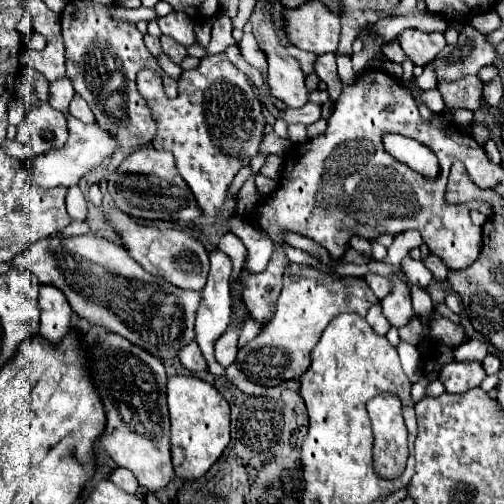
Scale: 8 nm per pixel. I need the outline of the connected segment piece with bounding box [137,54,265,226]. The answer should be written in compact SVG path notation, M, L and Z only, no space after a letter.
M215 54L215 56L205 56L201 64L193 70L185 70L179 78L179 96L177 98L167 98L163 92L161 76L155 70L141 70L137 74L137 88L141 96L147 100L147 106L151 108L153 120L157 124L157 134L151 140L155 150L169 150L175 156L177 170L181 178L189 184L197 206L201 208L203 220L213 226L219 220L219 212L229 200L229 188L235 178L235 174L243 168L249 166L251 158L257 156L259 144L263 140L263 130L265 130L265 118L261 114L261 102L255 98L255 88L247 80L247 76L227 60L225 54Z

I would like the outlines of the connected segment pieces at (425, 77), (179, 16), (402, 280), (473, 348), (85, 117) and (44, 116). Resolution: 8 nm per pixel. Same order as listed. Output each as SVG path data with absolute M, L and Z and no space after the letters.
M431 64L425 66L423 74L417 76L417 84L423 88L423 90L431 90L437 86L437 80L435 80L435 70L431 70Z
M172 11L165 18L157 16L155 22L159 24L159 28L165 36L175 38L179 44L183 44L183 46L195 44L194 22L184 12Z
M395 274L389 278L391 282L391 292L381 300L383 304L383 314L387 320L399 328L407 324L413 318L413 308L411 308L411 290L409 282L403 274Z
M467 340L453 350L455 360L483 360L487 356L487 346L481 340Z
M77 94L73 100L71 100L69 112L71 112L75 118L79 118L81 122L85 122L85 124L93 124L93 122L95 122L91 108L87 106L87 102L85 102L85 100L83 100L79 94Z
M37 102L29 110L29 120L33 128L31 148L35 154L63 148L63 144L67 142L67 122L59 110L51 108L49 104Z

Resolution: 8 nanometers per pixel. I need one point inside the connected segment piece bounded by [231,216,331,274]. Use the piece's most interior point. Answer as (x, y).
(259, 248)

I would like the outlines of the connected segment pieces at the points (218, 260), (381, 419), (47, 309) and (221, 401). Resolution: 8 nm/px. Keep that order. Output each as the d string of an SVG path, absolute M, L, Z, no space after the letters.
M213 250L211 252L211 270L209 270L209 278L207 284L203 288L203 300L199 304L197 310L197 322L195 322L195 332L197 332L197 344L207 360L207 366L211 370L211 374L215 376L223 376L225 368L215 360L213 356L213 346L219 340L219 336L227 330L229 322L231 322L231 296L229 296L229 278L231 278L231 270L233 270L233 262L231 258L221 252L221 250Z
M395 394L375 396L369 404L369 418L375 432L375 466L381 476L395 478L407 460L407 430L401 400Z
M41 286L39 290L39 308L41 308L41 330L39 334L51 342L61 344L63 336L69 334L71 328L71 306L63 292L51 286Z
M171 376L167 382L167 402L175 474L181 478L199 478L213 466L229 444L229 402L213 384L195 376Z

